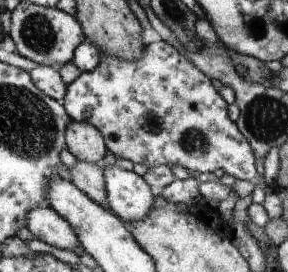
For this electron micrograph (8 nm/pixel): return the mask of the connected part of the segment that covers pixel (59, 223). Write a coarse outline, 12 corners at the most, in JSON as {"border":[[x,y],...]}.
{"border":[[52,207],[33,209],[27,228],[39,241],[73,251],[73,226]]}

